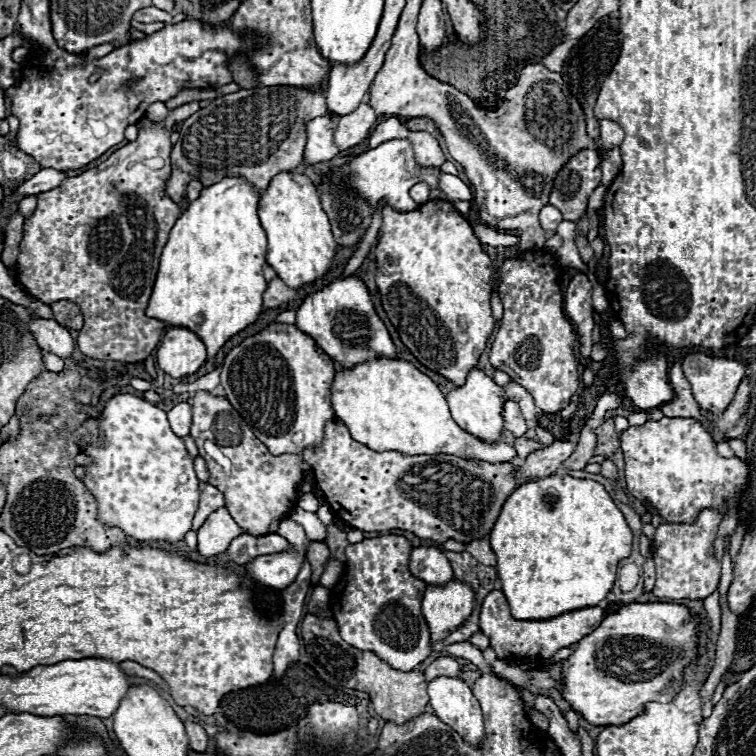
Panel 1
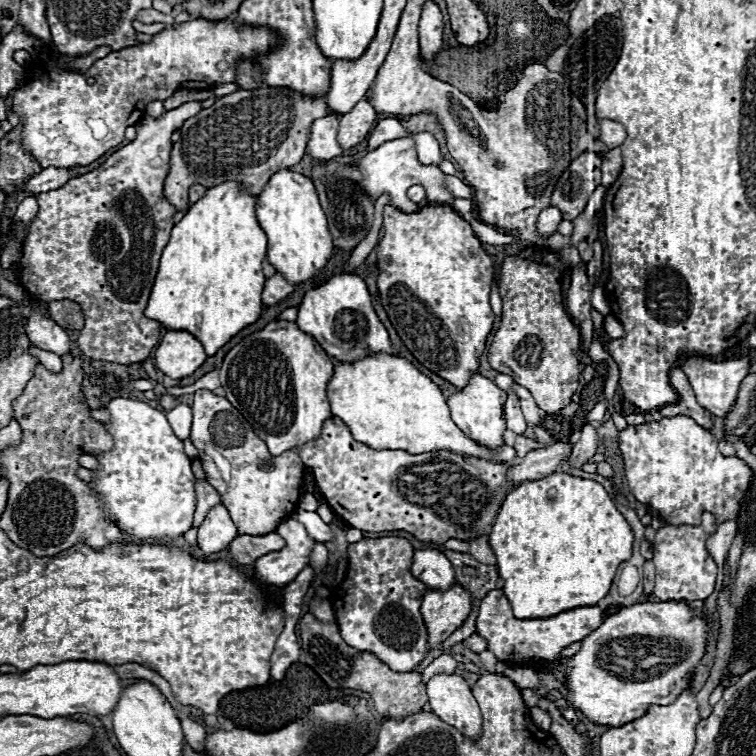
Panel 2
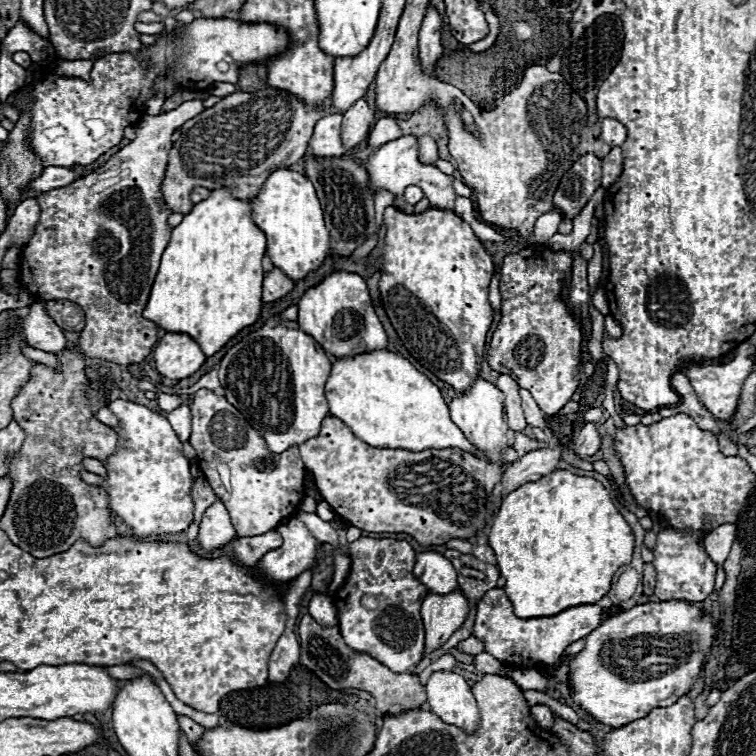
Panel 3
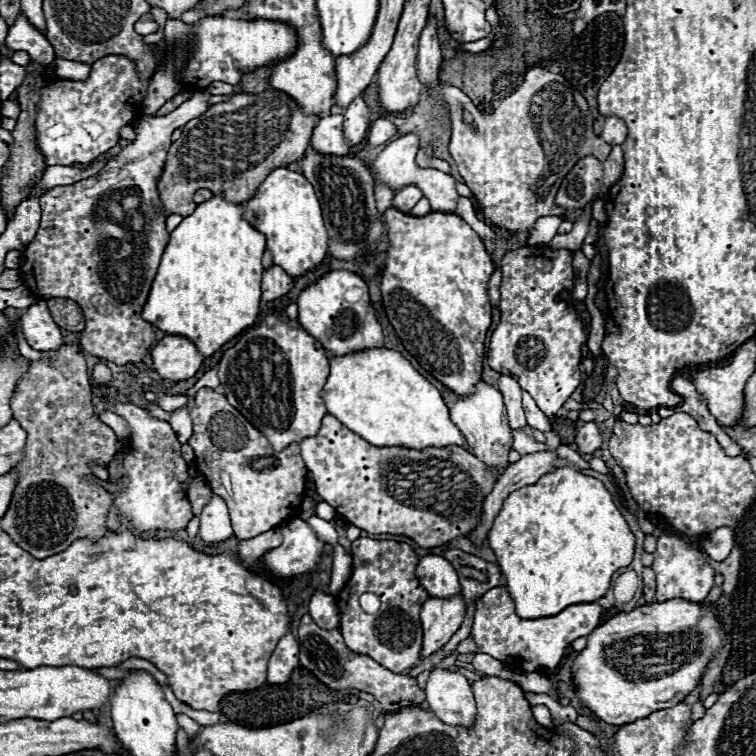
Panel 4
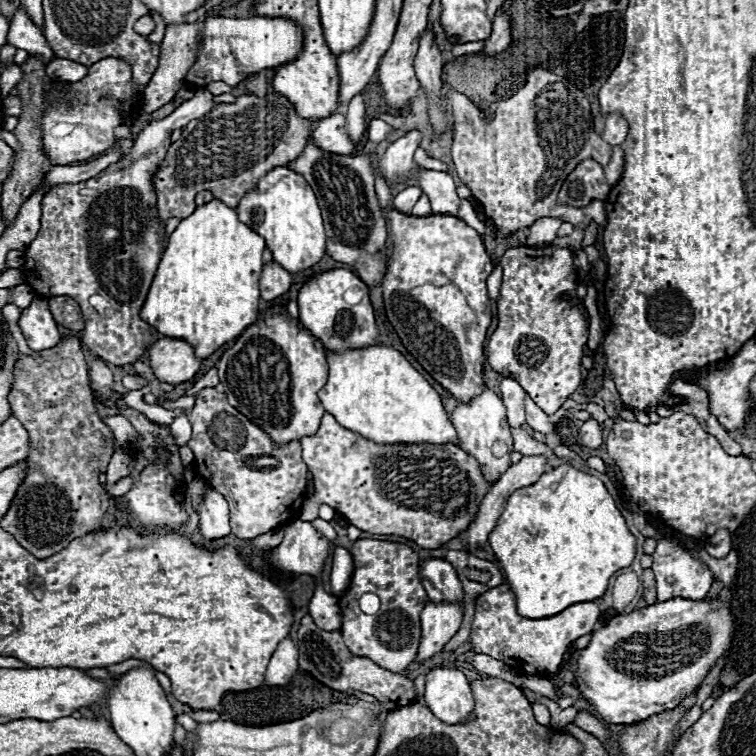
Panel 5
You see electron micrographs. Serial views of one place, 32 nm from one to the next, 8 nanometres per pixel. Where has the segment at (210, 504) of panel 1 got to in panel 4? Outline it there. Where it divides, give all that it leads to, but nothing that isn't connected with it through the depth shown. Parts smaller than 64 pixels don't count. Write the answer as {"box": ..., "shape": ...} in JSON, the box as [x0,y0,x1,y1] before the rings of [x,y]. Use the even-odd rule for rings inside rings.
{"box":[188,476,212,516],"shape":[[[196,476],[190,482],[190,486],[188,486],[188,498],[192,502],[192,510],[194,510],[196,516],[200,516],[202,508],[208,504],[210,494],[212,494],[212,490],[210,490],[210,486],[206,484],[206,480],[202,476]]]}

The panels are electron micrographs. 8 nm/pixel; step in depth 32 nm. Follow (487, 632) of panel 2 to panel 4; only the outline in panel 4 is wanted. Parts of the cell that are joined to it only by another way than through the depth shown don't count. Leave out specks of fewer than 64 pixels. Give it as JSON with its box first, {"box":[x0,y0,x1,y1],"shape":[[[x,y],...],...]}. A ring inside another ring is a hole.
{"box":[472,586,602,672],"shape":[[[496,586],[488,590],[476,602],[472,640],[478,644],[478,652],[490,654],[492,658],[508,664],[518,672],[542,672],[534,668],[546,668],[554,672],[566,652],[566,648],[580,636],[588,636],[600,622],[602,608],[596,602],[574,604],[554,616],[554,620],[526,620],[514,610],[514,600],[506,586]]]}

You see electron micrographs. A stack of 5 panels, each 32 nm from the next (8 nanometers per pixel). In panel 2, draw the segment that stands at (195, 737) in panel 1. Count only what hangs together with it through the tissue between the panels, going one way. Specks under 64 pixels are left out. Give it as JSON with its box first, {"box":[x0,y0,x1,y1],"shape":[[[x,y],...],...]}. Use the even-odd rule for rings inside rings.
{"box":[180,718,206,752],"shape":[[[180,718],[180,724],[182,724],[182,732],[186,736],[186,742],[196,750],[196,752],[202,752],[204,748],[204,738],[206,738],[206,728],[190,718]]]}

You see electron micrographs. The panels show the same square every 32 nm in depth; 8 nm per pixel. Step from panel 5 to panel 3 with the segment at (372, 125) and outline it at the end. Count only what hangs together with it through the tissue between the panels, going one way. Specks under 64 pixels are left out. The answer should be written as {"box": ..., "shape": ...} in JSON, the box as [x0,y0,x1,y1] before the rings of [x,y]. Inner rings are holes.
{"box":[368,118,402,146],"shape":[[[380,118],[374,122],[370,134],[368,134],[368,144],[370,146],[382,146],[390,140],[396,140],[402,136],[402,130],[392,118]]]}

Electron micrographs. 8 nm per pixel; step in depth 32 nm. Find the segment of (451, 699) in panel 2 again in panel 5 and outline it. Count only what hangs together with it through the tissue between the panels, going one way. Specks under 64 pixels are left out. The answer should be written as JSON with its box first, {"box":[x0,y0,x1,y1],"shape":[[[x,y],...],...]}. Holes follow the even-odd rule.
{"box":[426,666,474,722],"shape":[[[436,666],[426,672],[426,706],[444,722],[466,722],[474,710],[474,698],[466,676],[452,668]]]}

